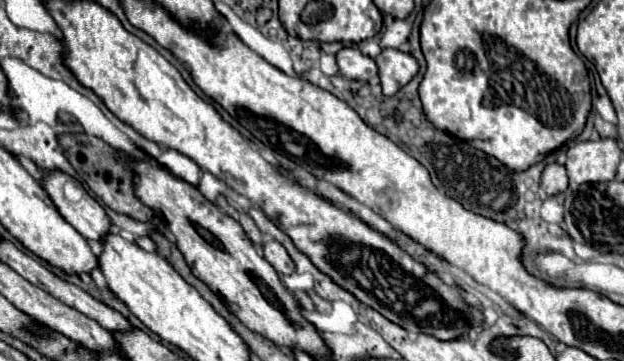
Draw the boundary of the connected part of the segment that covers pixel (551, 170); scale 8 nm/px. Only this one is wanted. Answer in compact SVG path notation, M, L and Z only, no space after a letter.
M549 164L541 176L541 190L549 196L567 190L567 172L561 164Z

